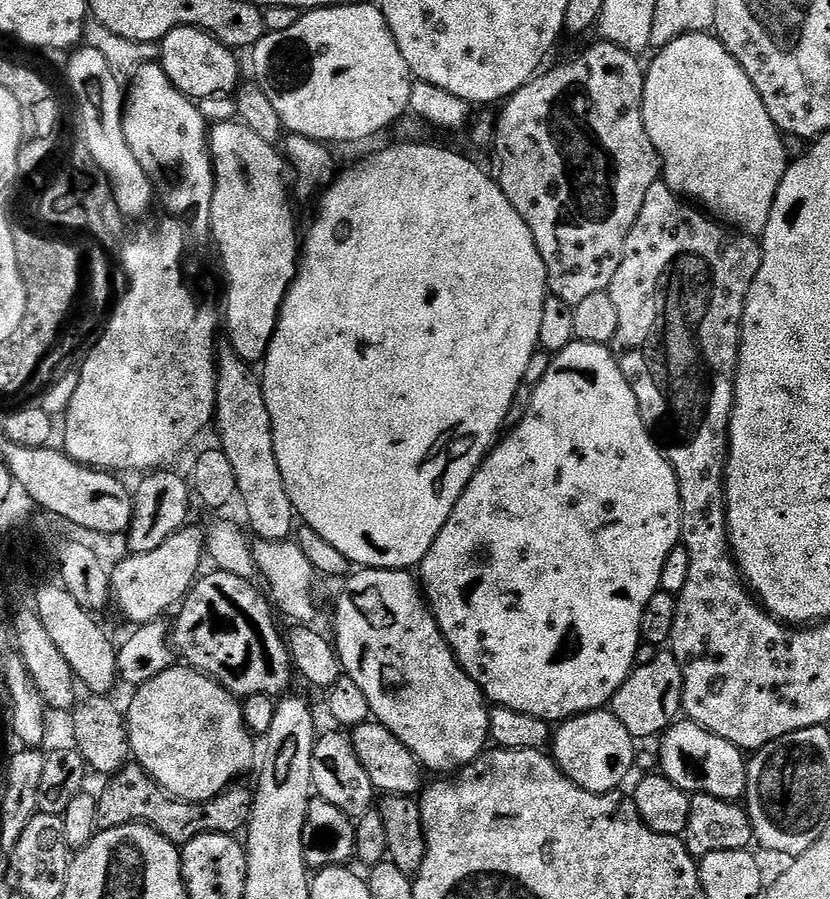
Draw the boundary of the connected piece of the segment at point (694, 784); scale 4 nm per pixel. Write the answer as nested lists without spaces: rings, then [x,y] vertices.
[[[677,722],[663,733],[660,742],[659,771],[682,791],[733,802],[747,793],[748,760],[745,753],[726,742],[726,738],[718,738],[718,734],[710,734],[710,730],[691,722]]]

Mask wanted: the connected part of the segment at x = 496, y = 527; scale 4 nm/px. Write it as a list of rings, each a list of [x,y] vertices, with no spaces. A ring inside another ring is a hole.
[[[576,340],[555,353],[545,377],[533,387],[526,418],[522,418],[522,422],[518,422],[511,431],[484,457],[472,475],[472,481],[458,498],[450,518],[446,518],[446,526],[442,526],[438,538],[434,538],[434,546],[430,546],[424,561],[419,564],[418,576],[422,581],[426,603],[445,642],[452,647],[456,661],[485,697],[493,705],[502,708],[549,722],[563,722],[571,716],[607,709],[614,694],[618,694],[622,682],[626,682],[633,668],[637,667],[642,643],[642,614],[646,610],[646,602],[650,602],[650,598],[661,591],[664,567],[682,540],[680,491],[670,462],[660,453],[659,446],[644,424],[632,384],[626,382],[613,349],[607,344]]]

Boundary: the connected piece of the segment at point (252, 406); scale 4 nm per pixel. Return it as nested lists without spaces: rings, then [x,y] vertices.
[[[231,347],[219,349],[214,429],[220,435],[220,451],[226,454],[230,466],[234,466],[238,500],[244,503],[251,535],[256,540],[288,540],[293,535],[294,509],[290,494],[286,494],[286,482],[282,482],[282,470],[278,470],[278,458],[274,454],[274,434],[270,410],[266,410],[264,385],[261,377],[252,372],[255,372],[253,365],[238,358]]]

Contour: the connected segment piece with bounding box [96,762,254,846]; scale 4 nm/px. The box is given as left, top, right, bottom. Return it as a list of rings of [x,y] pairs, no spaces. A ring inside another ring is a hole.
[[[128,762],[120,772],[109,779],[108,785],[98,792],[97,829],[101,832],[126,826],[127,824],[147,824],[163,834],[171,844],[183,846],[202,834],[222,834],[236,836],[248,827],[252,816],[254,792],[251,787],[243,788],[237,782],[231,788],[219,792],[213,800],[178,800],[168,795],[155,778],[135,762]]]

